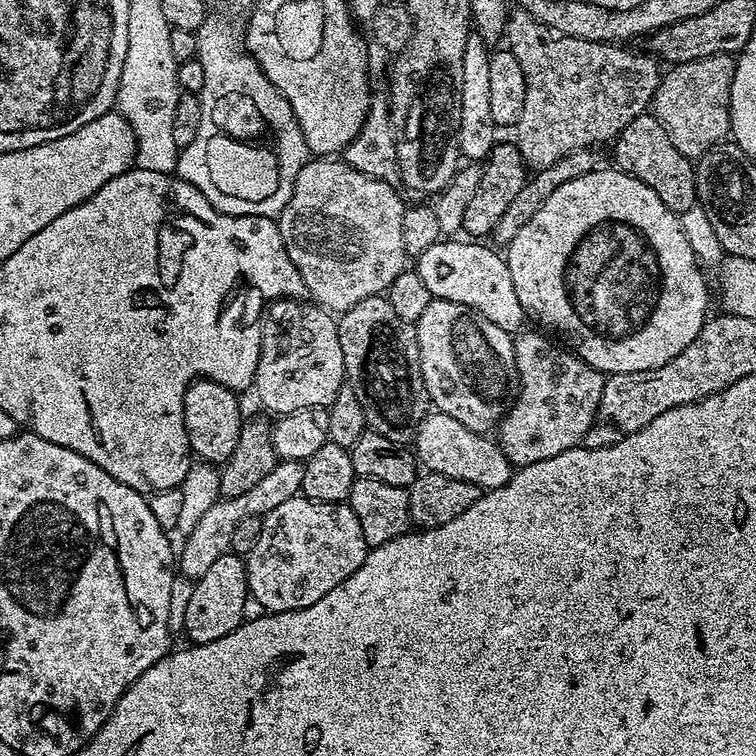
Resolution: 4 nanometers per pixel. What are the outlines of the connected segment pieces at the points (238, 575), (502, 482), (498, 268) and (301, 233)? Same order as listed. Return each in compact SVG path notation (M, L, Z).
M229 550L208 567L206 574L191 585L192 593L184 604L184 632L192 644L226 638L230 630L244 623L248 611L248 566L245 557Z
M432 410L425 416L422 423L416 425L414 451L417 461L427 471L446 474L446 478L462 478L462 482L474 482L474 486L478 486L481 490L491 490L506 486L506 482L510 482L514 467L506 454L503 453L499 443L495 439L488 439L492 438L489 438L483 432L475 432L466 426L462 426L462 422L458 422L458 418L450 418L450 414Z
M442 238L430 250L415 257L414 271L426 282L430 294L438 300L458 302L478 310L494 326L502 326L509 334L516 334L525 327L526 313L518 294L514 294L514 282L510 282L508 261L495 252L495 247L487 248L484 242L469 242L467 239Z
M340 158L309 159L308 163L302 166L302 170L298 170L298 178L292 183L290 198L278 217L282 242L286 242L286 254L290 254L290 262L294 262L294 266L298 266L298 274L302 274L302 282L306 282L308 296L320 307L327 308L333 314L345 312L350 306L371 296L387 293L390 282L394 282L394 278L398 278L398 274L405 271L406 253L402 246L402 214L406 204L405 201L400 201L399 194L391 188L392 186L387 180L379 180L354 170Z

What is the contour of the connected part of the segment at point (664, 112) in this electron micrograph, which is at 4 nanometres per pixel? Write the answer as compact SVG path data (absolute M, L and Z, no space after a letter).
M710 54L710 58L673 64L661 75L650 108L680 153L698 158L729 135L730 86L735 69L735 55Z

